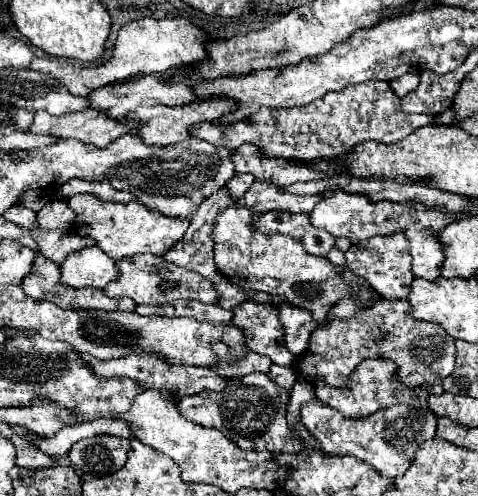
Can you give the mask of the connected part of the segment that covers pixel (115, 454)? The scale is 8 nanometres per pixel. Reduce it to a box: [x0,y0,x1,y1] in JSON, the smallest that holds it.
[68,434,128,476]

